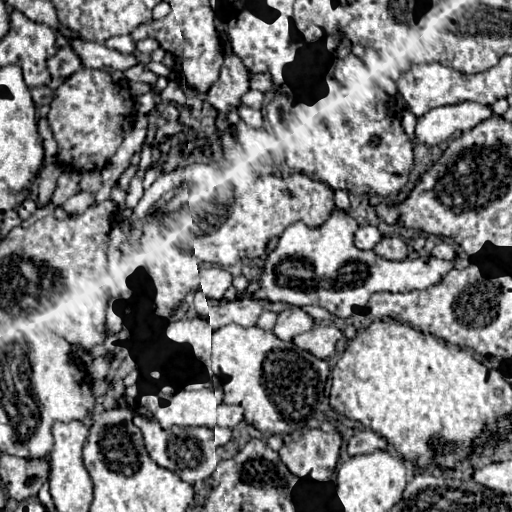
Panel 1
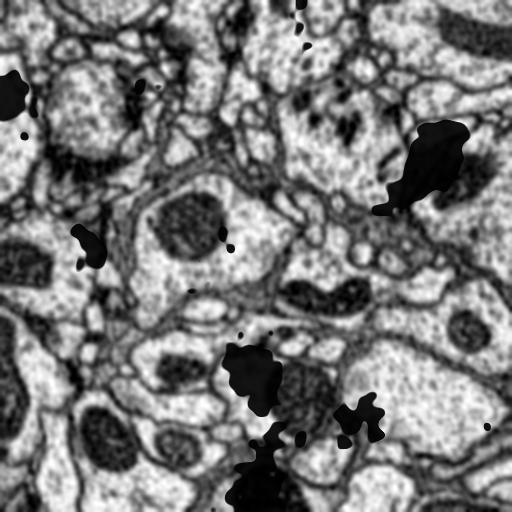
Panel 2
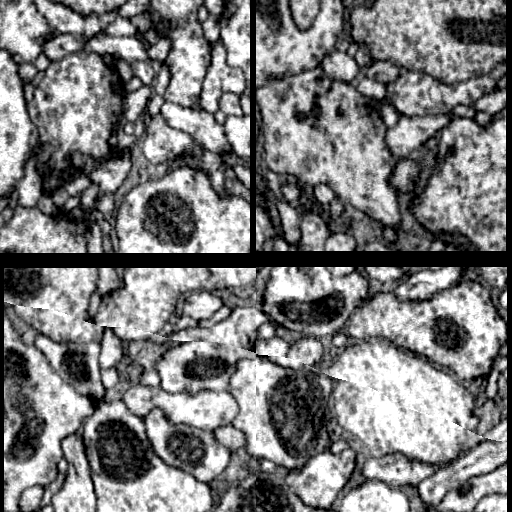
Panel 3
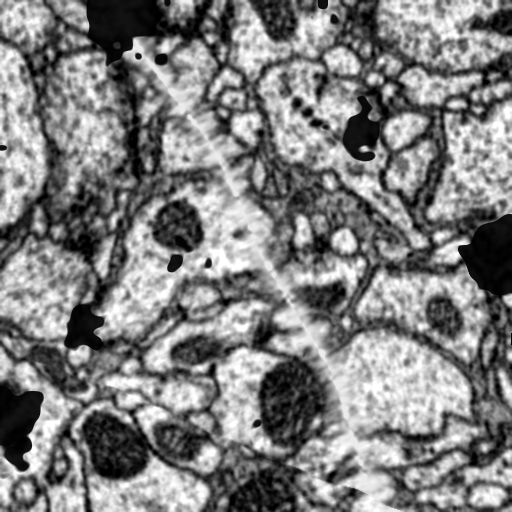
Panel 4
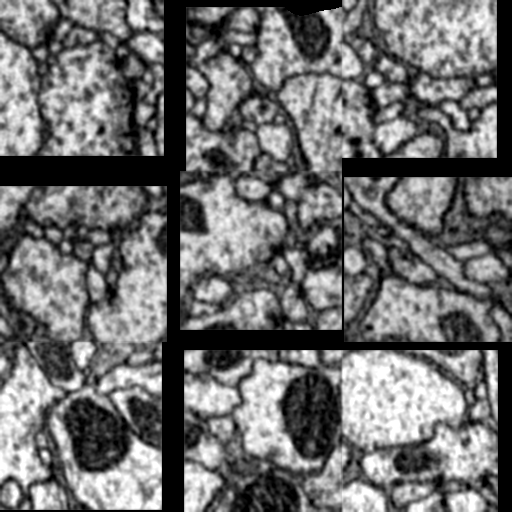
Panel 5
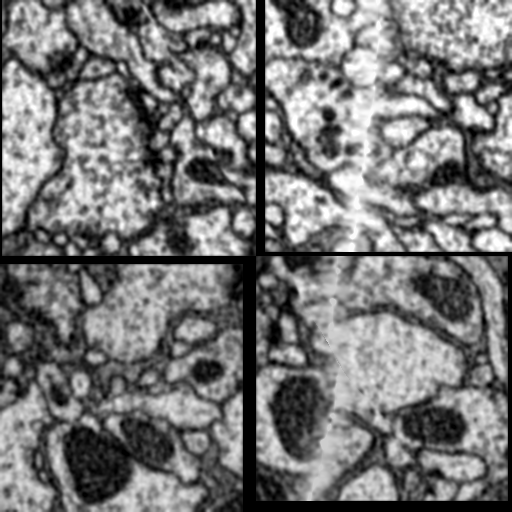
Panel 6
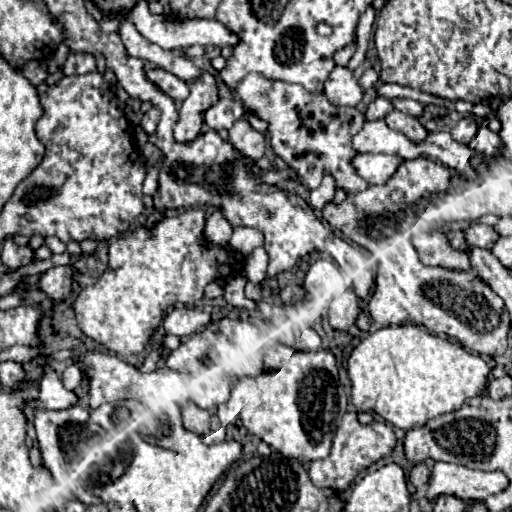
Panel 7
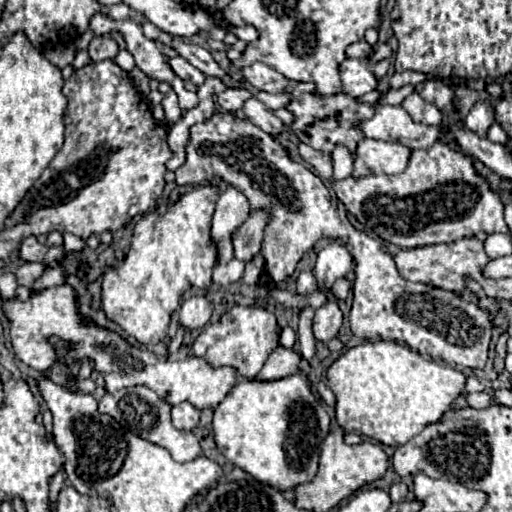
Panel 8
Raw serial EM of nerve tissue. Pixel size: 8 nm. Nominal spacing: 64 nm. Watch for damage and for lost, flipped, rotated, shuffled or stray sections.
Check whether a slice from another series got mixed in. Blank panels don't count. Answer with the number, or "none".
none

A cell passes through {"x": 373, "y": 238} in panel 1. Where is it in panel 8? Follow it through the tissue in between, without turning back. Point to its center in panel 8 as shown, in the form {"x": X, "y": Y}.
{"x": 335, "y": 262}

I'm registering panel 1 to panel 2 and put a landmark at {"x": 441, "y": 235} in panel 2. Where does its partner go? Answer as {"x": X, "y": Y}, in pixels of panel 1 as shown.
{"x": 452, "y": 227}

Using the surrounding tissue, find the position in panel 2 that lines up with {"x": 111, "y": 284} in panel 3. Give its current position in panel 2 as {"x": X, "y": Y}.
{"x": 110, "y": 274}

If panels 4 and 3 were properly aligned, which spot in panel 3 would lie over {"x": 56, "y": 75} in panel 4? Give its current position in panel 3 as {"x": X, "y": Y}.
{"x": 47, "y": 78}

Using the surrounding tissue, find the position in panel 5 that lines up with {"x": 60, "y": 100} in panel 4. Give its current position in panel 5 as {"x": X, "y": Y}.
{"x": 57, "y": 89}

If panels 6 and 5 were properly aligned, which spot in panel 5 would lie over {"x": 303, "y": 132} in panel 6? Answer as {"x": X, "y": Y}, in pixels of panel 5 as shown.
{"x": 316, "y": 146}

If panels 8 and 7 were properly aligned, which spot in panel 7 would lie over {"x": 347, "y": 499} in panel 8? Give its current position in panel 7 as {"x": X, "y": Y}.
{"x": 361, "y": 478}

